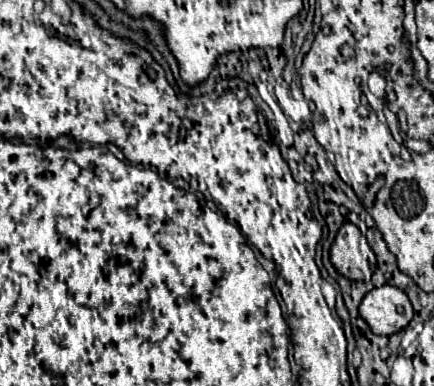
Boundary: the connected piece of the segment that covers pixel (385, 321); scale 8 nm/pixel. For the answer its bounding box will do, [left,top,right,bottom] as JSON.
[360,284,414,336]

